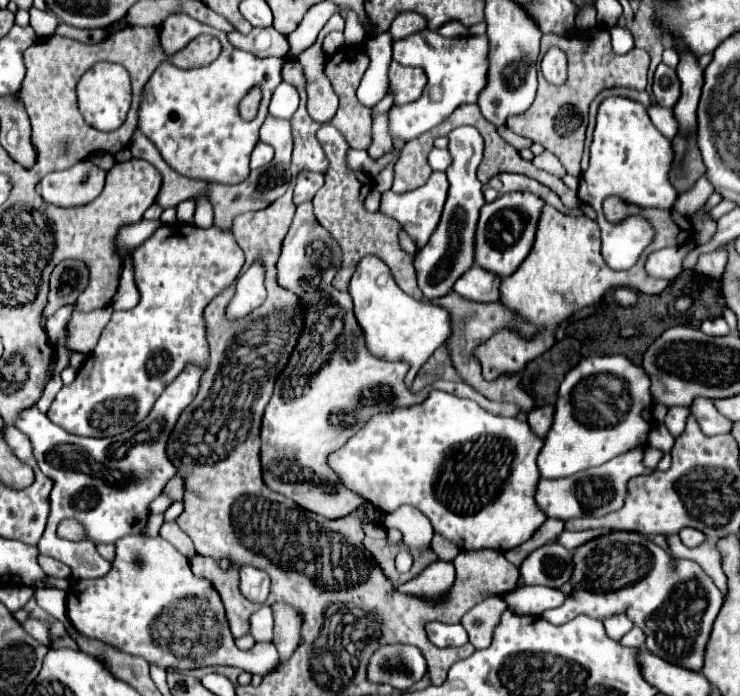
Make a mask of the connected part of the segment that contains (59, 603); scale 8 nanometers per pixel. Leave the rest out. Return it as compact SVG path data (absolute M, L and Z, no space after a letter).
M35 590L33 594L35 602L53 618L61 620L67 624L67 614L65 614L65 592L63 590Z

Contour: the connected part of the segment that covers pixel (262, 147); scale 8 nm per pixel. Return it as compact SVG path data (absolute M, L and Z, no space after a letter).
M257 142L255 150L251 154L251 170L259 168L259 166L271 162L271 160L273 160L273 148L269 144L265 144L265 142Z

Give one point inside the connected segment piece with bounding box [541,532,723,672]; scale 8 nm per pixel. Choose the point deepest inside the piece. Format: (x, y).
(674, 601)

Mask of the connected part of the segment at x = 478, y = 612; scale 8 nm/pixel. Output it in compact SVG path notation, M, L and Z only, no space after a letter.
M489 596L477 604L475 608L471 608L463 618L461 624L469 634L469 642L475 648L487 648L491 644L491 634L493 628L497 626L501 612L507 608L504 596Z

